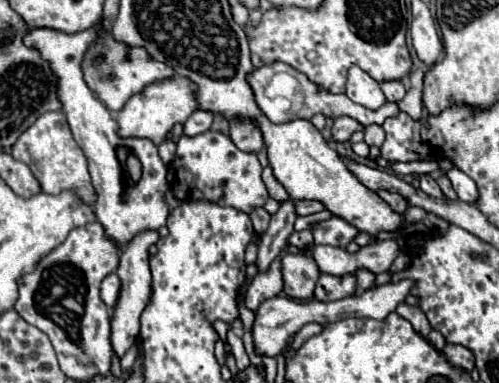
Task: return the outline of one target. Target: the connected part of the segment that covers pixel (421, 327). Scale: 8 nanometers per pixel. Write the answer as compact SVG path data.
M401 303L401 305L397 307L397 313L399 313L403 319L407 319L407 321L413 325L413 329L415 329L421 337L427 337L427 335L431 333L431 325L429 325L425 313L423 313L417 305L411 307L411 305Z

